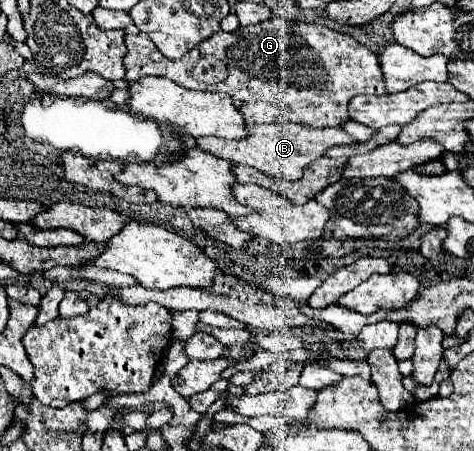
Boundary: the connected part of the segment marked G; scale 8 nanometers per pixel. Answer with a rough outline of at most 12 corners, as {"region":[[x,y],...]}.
{"region":[[269,19],[185,57],[125,35],[127,81],[233,97],[245,123],[349,121],[379,59],[323,25]]}

